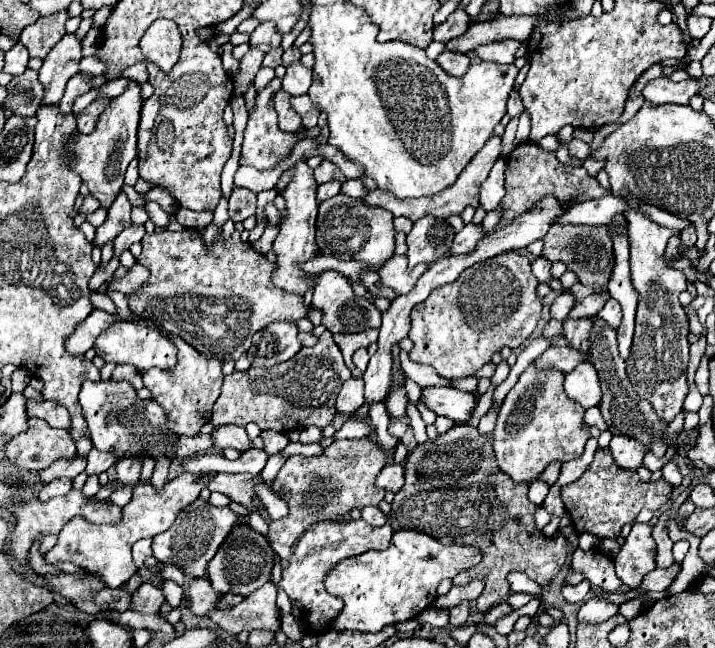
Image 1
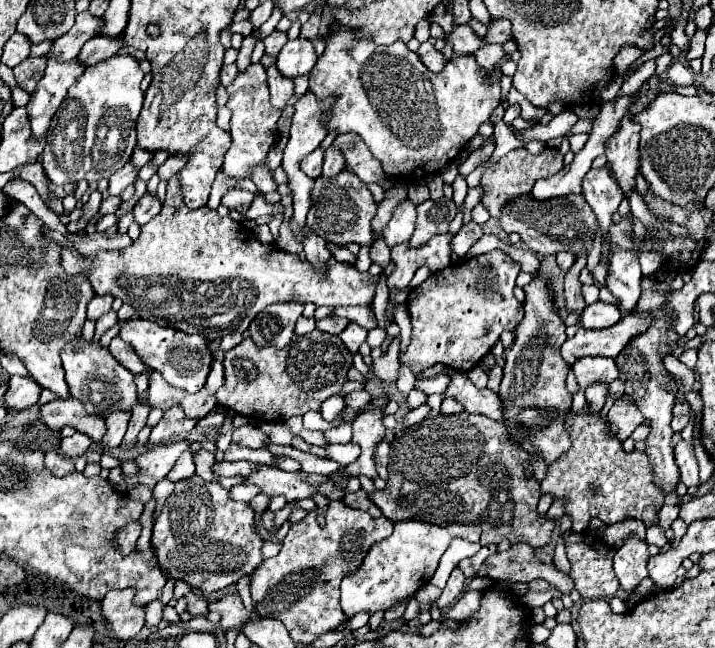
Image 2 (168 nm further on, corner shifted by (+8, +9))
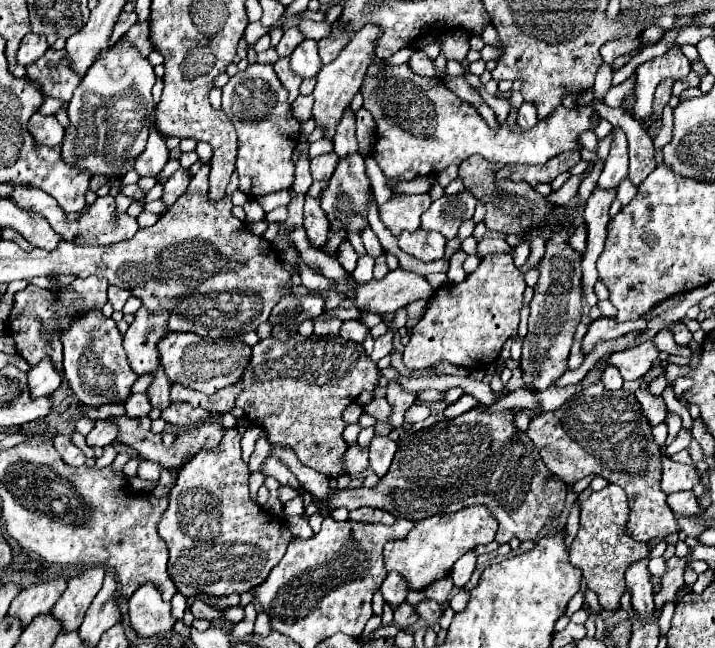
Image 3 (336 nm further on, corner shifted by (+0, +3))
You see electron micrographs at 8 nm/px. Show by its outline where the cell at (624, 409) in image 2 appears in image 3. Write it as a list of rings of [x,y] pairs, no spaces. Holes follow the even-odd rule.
[[[638,389],[638,391],[636,391],[636,397],[638,397],[640,405],[642,405],[644,415],[648,417],[648,421],[650,421],[652,425],[658,425],[658,423],[662,423],[662,421],[666,419],[668,409],[666,409],[666,403],[664,403],[662,395],[652,395],[652,393],[646,391],[646,389]]]

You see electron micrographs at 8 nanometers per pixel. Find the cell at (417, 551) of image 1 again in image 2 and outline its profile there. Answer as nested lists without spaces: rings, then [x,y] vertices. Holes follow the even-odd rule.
[[[398,521],[394,523],[394,533],[384,541],[372,545],[372,551],[366,553],[360,569],[348,573],[340,585],[342,609],[348,619],[366,611],[388,611],[390,607],[410,599],[418,589],[422,589],[434,575],[440,557],[452,543],[452,539],[466,539],[472,543],[480,541],[478,525],[430,525],[422,521]]]

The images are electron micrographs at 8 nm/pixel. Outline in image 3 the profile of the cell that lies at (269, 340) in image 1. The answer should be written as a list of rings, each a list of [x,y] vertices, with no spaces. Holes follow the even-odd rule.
[[[308,293],[308,295],[286,295],[280,299],[280,303],[272,309],[270,321],[274,323],[272,335],[276,339],[286,341],[288,335],[296,333],[298,325],[306,319],[314,319],[324,311],[324,299],[320,295]]]

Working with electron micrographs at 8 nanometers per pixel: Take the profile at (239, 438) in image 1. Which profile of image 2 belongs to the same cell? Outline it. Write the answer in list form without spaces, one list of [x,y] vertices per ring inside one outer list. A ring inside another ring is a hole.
[[[242,425],[242,427],[234,429],[232,441],[238,443],[238,445],[244,445],[244,447],[252,447],[252,449],[268,445],[268,437],[260,429],[256,429],[252,425]]]

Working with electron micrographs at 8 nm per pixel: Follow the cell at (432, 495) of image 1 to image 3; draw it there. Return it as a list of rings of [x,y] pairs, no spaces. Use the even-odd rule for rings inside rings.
[[[476,407],[460,417],[440,419],[438,423],[422,431],[414,431],[414,433],[408,431],[398,443],[398,451],[394,455],[394,461],[388,473],[380,477],[374,489],[364,489],[364,487],[342,489],[332,493],[328,501],[316,499],[316,503],[328,511],[336,507],[346,507],[348,511],[358,507],[376,507],[392,513],[394,517],[402,517],[410,521],[422,521],[438,513],[452,513],[452,511],[460,511],[462,507],[482,503],[494,513],[498,521],[496,541],[508,543],[512,537],[520,541],[536,539],[544,523],[562,511],[564,497],[566,497],[566,483],[560,483],[560,479],[556,479],[556,475],[552,475],[544,467],[534,443],[528,439],[526,433],[516,429],[514,413],[510,409],[500,413],[488,413],[482,407]]]

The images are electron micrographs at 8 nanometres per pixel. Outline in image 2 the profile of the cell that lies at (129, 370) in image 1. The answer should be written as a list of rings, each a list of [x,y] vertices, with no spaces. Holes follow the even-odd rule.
[[[114,337],[108,349],[110,349],[110,353],[116,357],[116,361],[118,361],[120,365],[124,365],[128,371],[132,371],[134,375],[148,371],[148,367],[144,367],[144,363],[140,361],[140,357],[138,357],[120,337]]]

